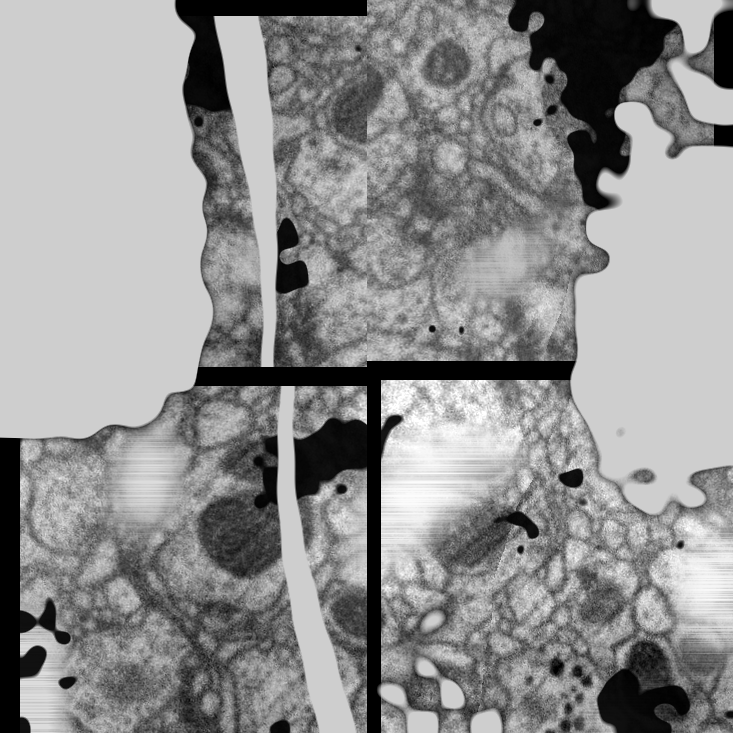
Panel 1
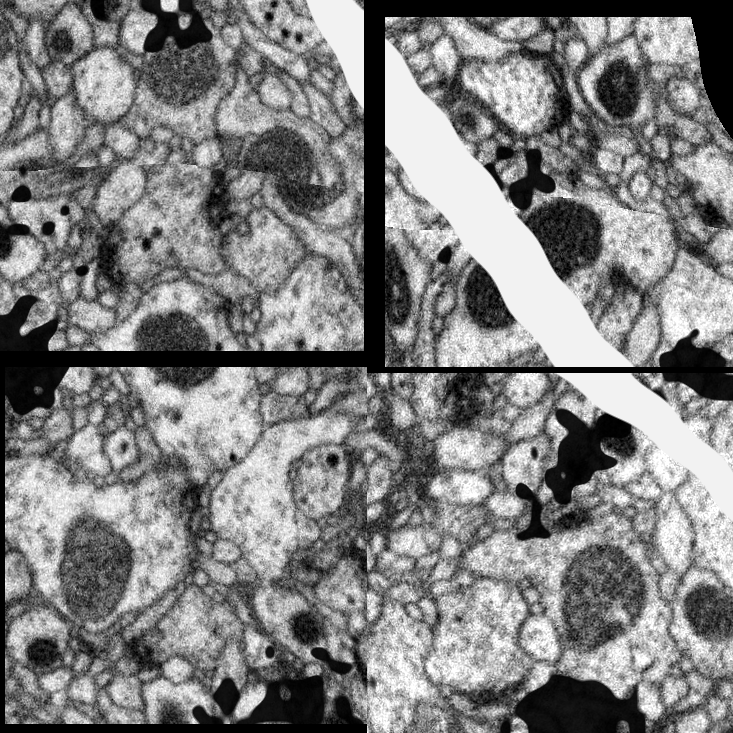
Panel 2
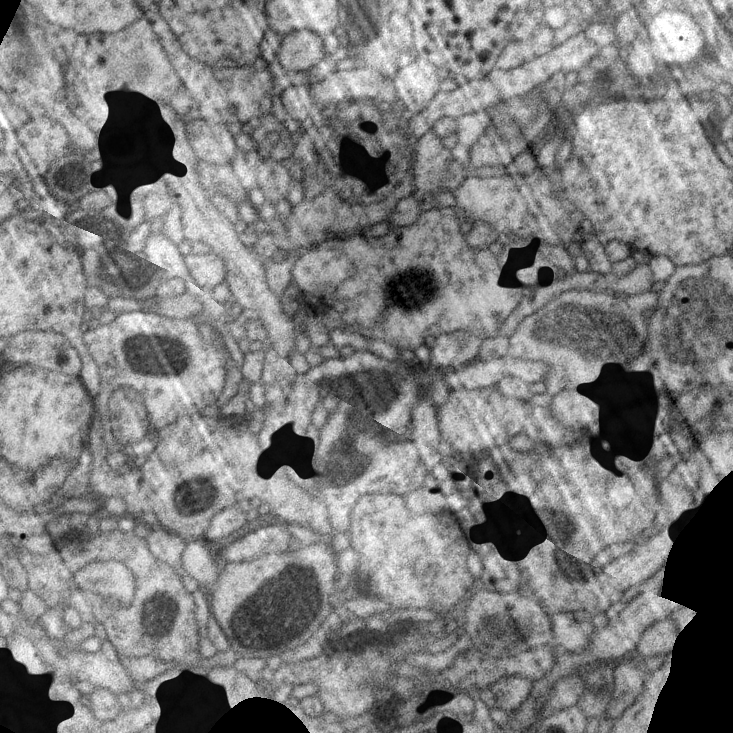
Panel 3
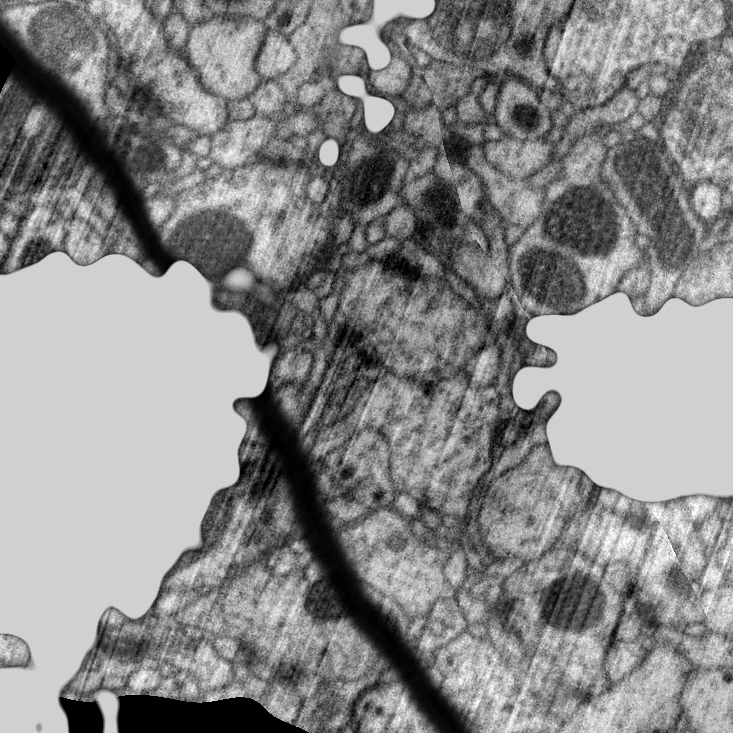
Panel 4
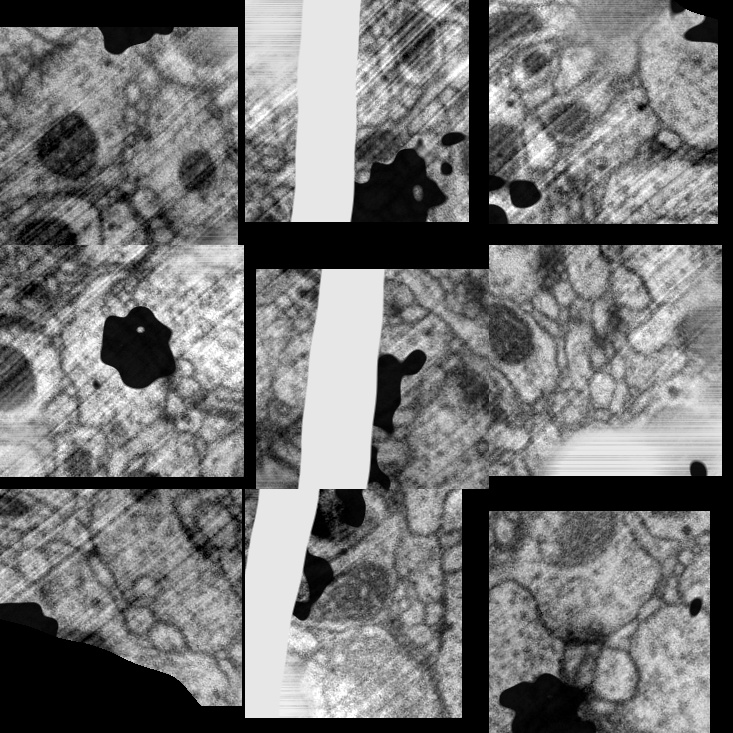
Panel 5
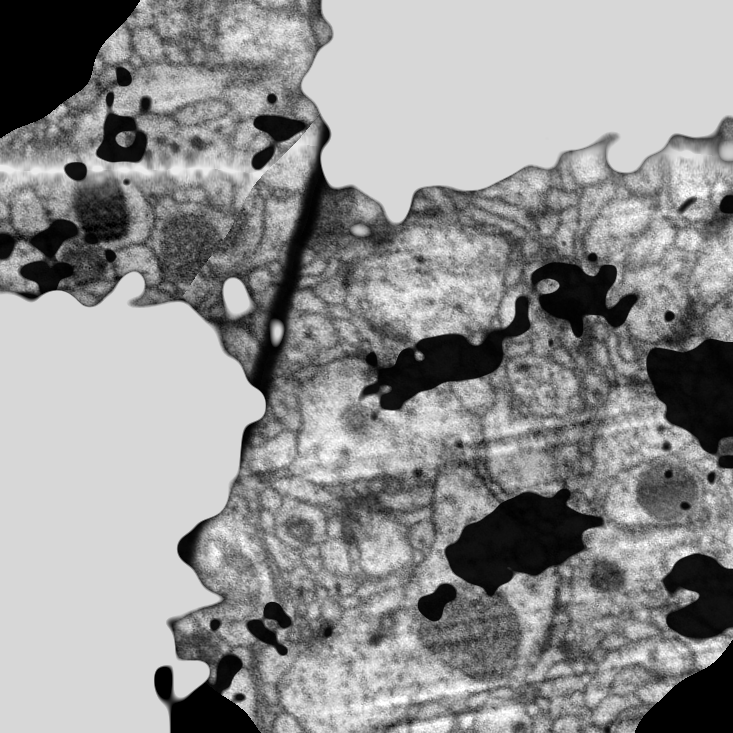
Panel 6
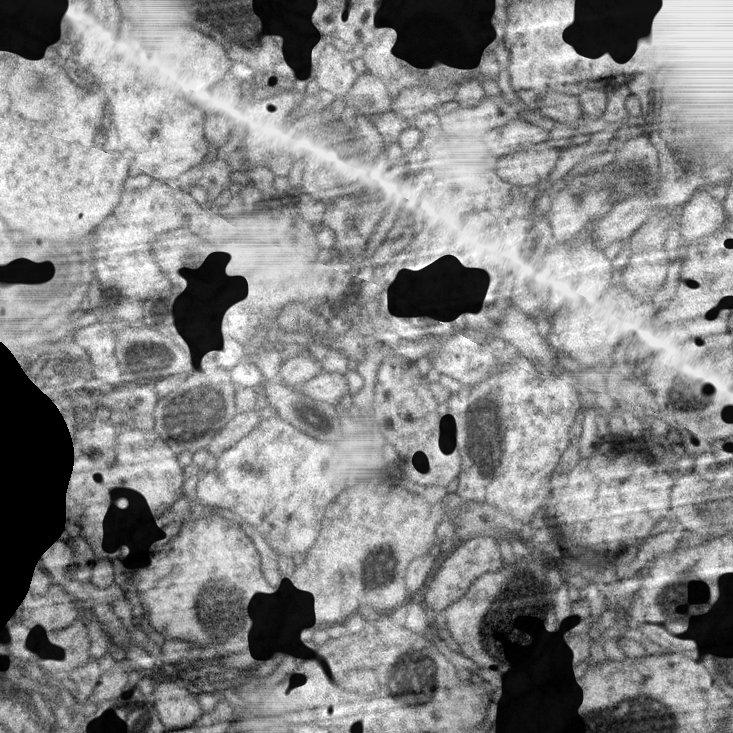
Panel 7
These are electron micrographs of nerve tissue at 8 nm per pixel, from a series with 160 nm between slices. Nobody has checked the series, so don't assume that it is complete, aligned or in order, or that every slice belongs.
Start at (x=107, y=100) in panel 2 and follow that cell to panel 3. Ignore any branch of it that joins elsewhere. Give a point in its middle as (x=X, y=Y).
(x=307, y=0)

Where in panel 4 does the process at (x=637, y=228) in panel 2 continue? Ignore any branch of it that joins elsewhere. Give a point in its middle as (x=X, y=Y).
(x=569, y=262)

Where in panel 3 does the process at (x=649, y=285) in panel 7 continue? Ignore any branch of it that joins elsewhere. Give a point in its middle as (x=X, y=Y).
(x=578, y=410)

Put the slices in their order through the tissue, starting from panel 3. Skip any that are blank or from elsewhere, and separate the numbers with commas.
3, 7, 5, 4, 1, 6, 2

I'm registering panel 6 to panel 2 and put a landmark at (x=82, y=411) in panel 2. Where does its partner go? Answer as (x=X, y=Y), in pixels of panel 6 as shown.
(x=344, y=550)

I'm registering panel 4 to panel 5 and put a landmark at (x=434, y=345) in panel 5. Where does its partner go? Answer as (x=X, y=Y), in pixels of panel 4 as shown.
(x=373, y=292)

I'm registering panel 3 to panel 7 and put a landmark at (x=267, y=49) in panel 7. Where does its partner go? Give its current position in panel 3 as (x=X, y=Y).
(x=370, y=34)

